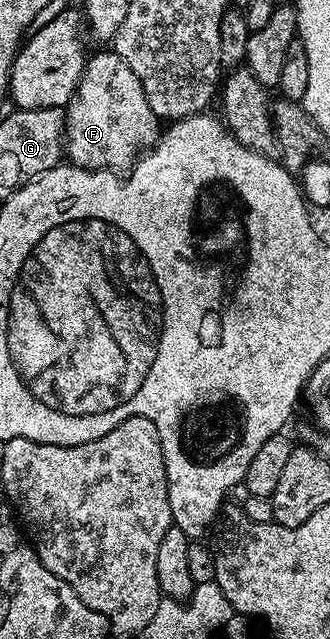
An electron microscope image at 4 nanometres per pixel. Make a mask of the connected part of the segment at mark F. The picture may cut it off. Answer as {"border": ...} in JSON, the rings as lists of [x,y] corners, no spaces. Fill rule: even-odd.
{"border":[[[114,50],[99,51],[96,55],[94,52],[83,67],[83,76],[77,85],[75,96],[65,108],[66,158],[76,167],[127,169],[134,164],[144,149],[154,147],[160,134],[161,120],[153,113],[137,73],[133,73],[133,69],[129,69],[129,65],[125,65],[125,61],[120,55],[116,55]]]}

